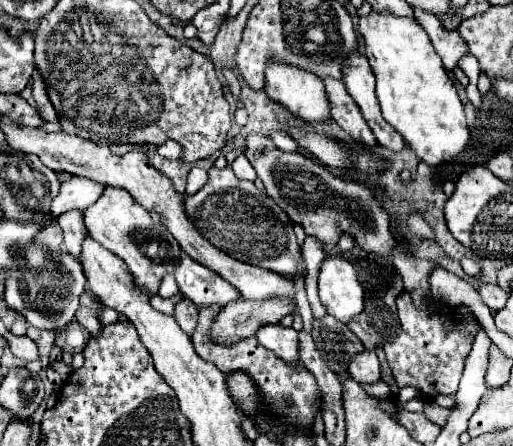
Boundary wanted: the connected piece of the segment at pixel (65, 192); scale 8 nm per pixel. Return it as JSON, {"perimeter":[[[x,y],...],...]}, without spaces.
{"perimeter":[[[73,176],[69,182],[61,184],[59,194],[51,200],[51,206],[47,210],[47,214],[55,220],[57,216],[69,212],[69,210],[83,210],[89,208],[93,204],[93,200],[97,200],[103,192],[103,184],[81,178],[81,176]]]}

